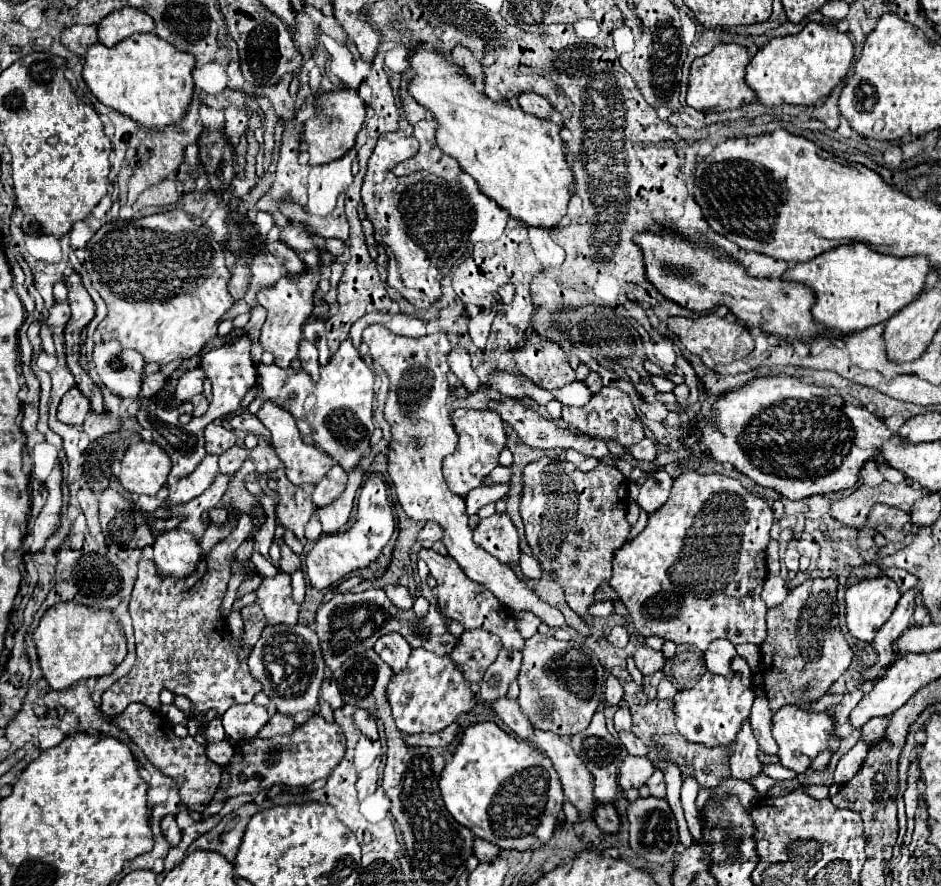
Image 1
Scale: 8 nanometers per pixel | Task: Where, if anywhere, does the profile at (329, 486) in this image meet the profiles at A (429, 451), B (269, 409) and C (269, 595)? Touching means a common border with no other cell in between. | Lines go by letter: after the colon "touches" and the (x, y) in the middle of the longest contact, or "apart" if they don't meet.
A: apart
B: touches (325, 475)
C: apart

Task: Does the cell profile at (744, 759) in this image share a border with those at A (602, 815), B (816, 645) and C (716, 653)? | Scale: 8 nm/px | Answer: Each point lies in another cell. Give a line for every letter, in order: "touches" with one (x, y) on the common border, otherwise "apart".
A: apart
B: apart
C: apart

